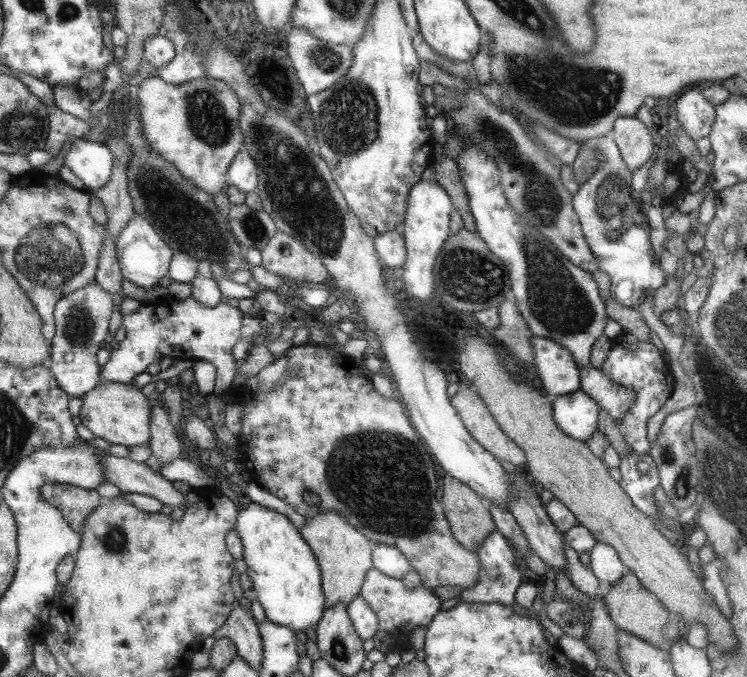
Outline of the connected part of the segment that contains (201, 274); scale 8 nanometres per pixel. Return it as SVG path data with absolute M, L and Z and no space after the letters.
M208 260L198 263L198 275L190 282L192 284L191 297L203 306L215 308L222 301L223 297L218 287L218 282L214 279L216 269Z

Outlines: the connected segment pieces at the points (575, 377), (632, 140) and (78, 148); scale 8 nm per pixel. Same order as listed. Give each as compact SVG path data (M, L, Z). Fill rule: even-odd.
M534 335L534 368L542 380L542 388L546 390L546 394L551 397L565 396L572 394L580 388L581 371L578 370L577 362L574 362L574 356L570 354L570 350L566 350L561 343L554 342L550 338L542 338Z
M636 116L618 117L613 126L614 140L622 151L630 172L646 164L654 153L652 135L647 126Z
M88 138L69 145L63 156L65 166L83 180L91 192L101 189L112 175L113 157L110 149Z

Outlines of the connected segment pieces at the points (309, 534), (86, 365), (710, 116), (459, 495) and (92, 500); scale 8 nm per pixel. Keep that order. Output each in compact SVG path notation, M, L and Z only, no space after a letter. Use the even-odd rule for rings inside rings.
M333 511L307 519L306 526L300 532L320 564L326 609L336 604L349 605L358 594L361 594L361 587L365 585L367 574L374 568L372 540L361 534L356 527L350 526L348 521Z
M96 280L94 284L66 296L57 307L57 335L52 340L52 360L48 363L52 373L60 381L60 386L70 394L70 398L82 399L102 383L98 352L102 350L102 342L108 334L112 306L112 294L108 294Z
M688 90L673 102L679 125L690 139L697 142L700 138L710 136L714 121L717 120L716 108L703 96L701 90Z
M445 473L440 493L454 539L466 550L477 553L485 539L497 530L492 512L472 487Z
M48 482L42 487L42 494L47 502L53 503L70 525L78 533L83 535L86 520L105 501L97 489L86 489L74 484Z

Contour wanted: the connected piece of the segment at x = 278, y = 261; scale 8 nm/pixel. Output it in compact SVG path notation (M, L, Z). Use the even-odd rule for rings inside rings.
M278 231L270 242L261 250L262 266L270 273L277 274L285 280L294 279L298 283L316 282L325 284L328 280L325 263L317 255L314 255L303 242L294 238L292 235Z

